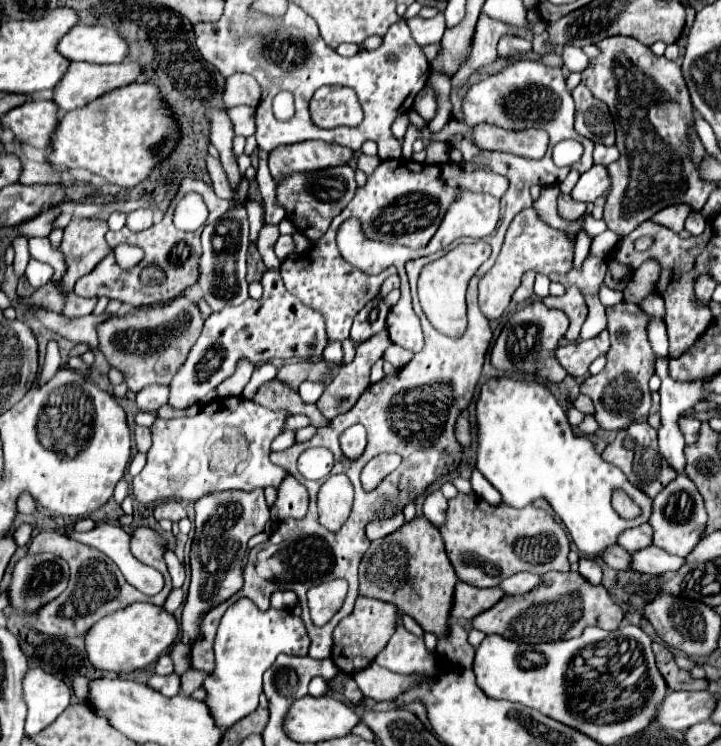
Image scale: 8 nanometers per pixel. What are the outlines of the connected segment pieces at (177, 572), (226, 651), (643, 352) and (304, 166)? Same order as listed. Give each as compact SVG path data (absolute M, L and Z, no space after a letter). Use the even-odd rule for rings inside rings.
M170 549L164 554L164 559L168 567L168 572L172 578L173 587L182 587L186 577L184 563L180 563L180 559L178 559L174 551L170 551Z
M238 599L224 613L216 641L216 669L206 677L204 689L208 691L206 705L220 727L230 727L258 707L262 695L262 675L276 661L280 653L306 657L310 639L300 617L288 609L260 611L250 599Z
M618 303L614 307L606 307L606 315L608 315L608 331L610 331L610 351L606 353L606 367L594 375L588 377L582 385L580 385L580 393L588 395L596 407L596 421L600 425L600 429L610 429L610 431L620 431L624 427L628 427L628 423L644 419L648 409L650 409L650 389L648 389L648 381L654 375L654 363L656 363L656 353L652 351L652 345L648 341L648 323L652 319L652 315L648 315L646 311L642 311L638 305L634 303Z
M300 141L296 145L280 145L270 153L270 173L274 181L282 181L288 175L302 171L318 171L336 165L350 163L354 151L340 145L320 141Z

